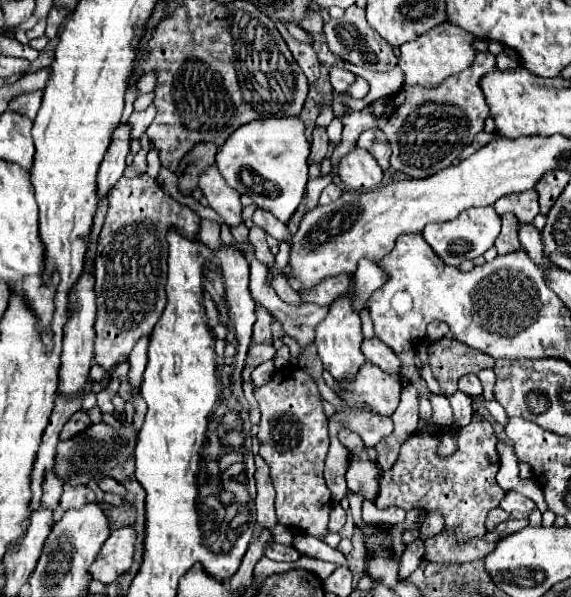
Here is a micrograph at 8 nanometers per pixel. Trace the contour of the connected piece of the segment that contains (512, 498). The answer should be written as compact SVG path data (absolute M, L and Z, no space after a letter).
M507 492L507 494L505 494L505 498L501 500L499 508L503 508L503 510L505 510L505 512L509 512L509 514L511 514L511 512L515 512L515 510L529 514L529 512L533 512L535 502L533 502L533 500L529 500L529 498L525 498L525 496L523 496L523 494L519 494L519 492Z

